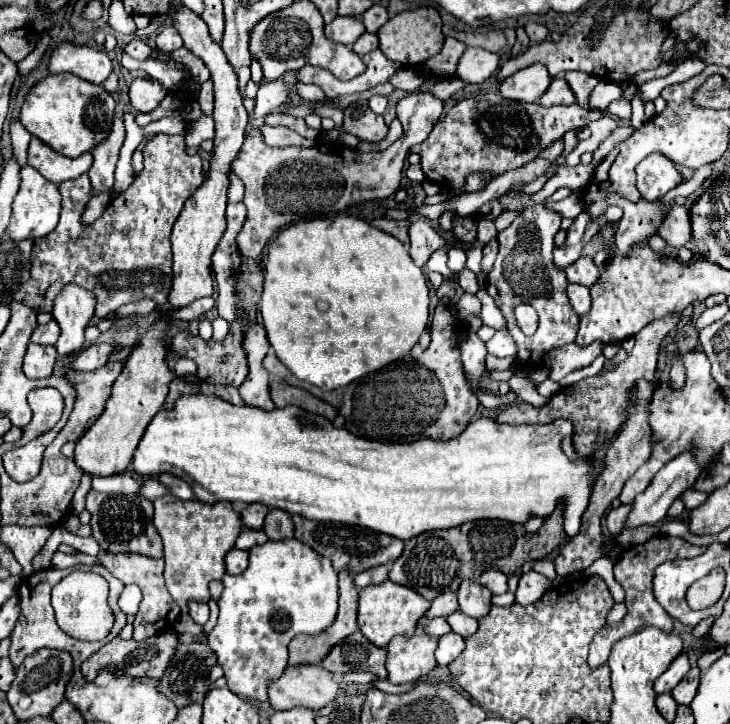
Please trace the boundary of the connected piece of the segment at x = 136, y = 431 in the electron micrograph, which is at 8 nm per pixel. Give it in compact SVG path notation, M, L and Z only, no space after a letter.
M159 320L141 336L139 346L127 358L123 372L113 384L113 392L105 404L103 414L85 432L85 436L79 438L75 446L75 464L81 472L91 474L95 478L95 476L115 476L127 470L133 458L133 450L137 448L147 424L163 408L163 402L169 392L169 382L173 374L165 364L167 352L165 344L167 344L167 322Z

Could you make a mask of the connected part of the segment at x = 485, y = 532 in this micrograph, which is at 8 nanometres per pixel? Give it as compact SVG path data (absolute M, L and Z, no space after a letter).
M557 508L533 536L525 532L519 524L509 524L503 520L477 520L467 522L459 528L423 532L405 542L403 554L395 560L389 572L389 580L413 588L427 600L443 592L455 592L465 578L479 578L485 570L497 568L501 572L519 572L529 560L541 560L553 552L567 538L563 530L563 512Z

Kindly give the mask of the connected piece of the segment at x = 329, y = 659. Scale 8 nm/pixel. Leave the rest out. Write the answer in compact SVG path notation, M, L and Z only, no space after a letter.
M359 630L341 640L321 662L323 668L331 672L351 672L351 670L365 670L377 674L381 680L387 678L385 670L385 656L387 650L371 644Z

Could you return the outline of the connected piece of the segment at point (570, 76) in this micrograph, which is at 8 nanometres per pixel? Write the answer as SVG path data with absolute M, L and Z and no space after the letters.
M565 72L563 78L569 82L571 90L575 92L575 98L577 98L577 104L581 108L589 108L587 106L587 98L591 94L591 90L597 86L597 78L587 74L587 72Z

